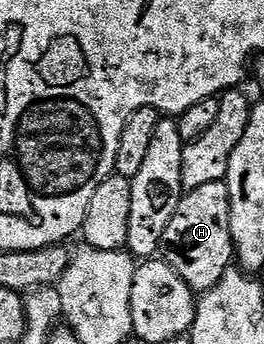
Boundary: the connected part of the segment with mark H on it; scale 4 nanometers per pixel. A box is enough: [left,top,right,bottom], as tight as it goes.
[163,181,234,292]

